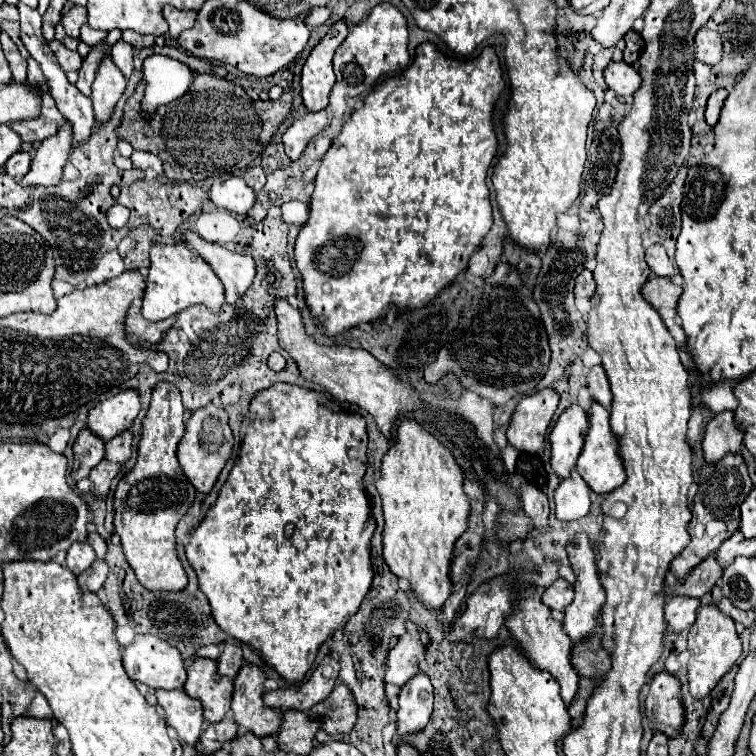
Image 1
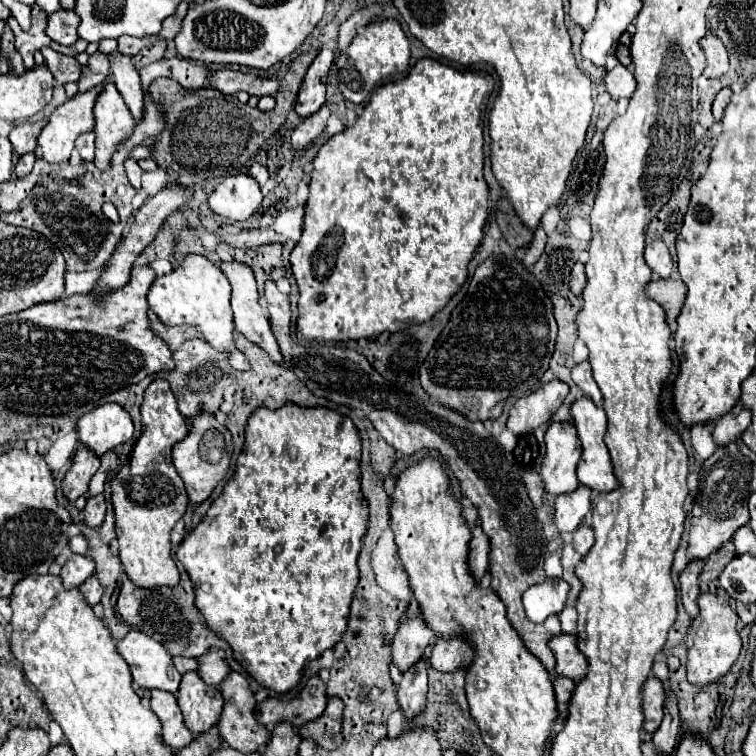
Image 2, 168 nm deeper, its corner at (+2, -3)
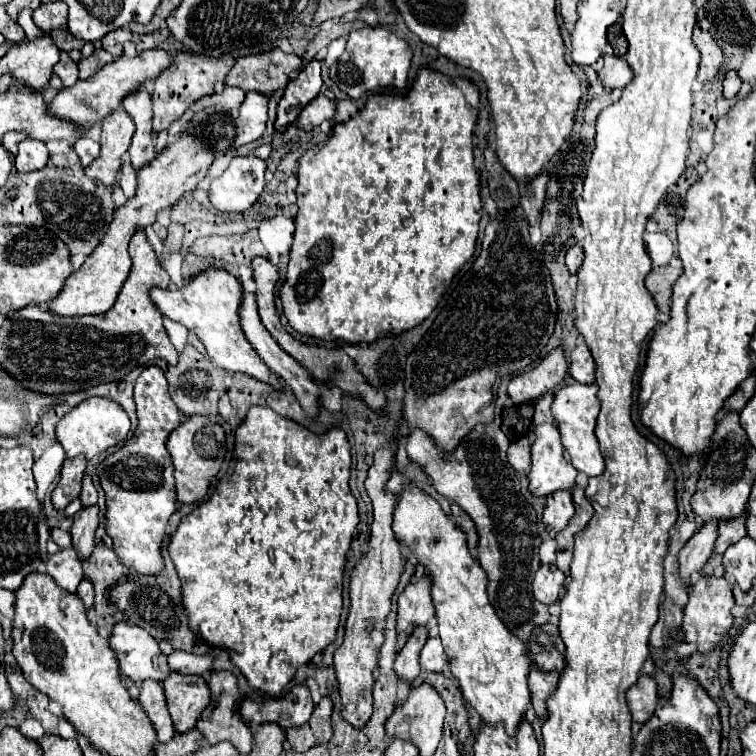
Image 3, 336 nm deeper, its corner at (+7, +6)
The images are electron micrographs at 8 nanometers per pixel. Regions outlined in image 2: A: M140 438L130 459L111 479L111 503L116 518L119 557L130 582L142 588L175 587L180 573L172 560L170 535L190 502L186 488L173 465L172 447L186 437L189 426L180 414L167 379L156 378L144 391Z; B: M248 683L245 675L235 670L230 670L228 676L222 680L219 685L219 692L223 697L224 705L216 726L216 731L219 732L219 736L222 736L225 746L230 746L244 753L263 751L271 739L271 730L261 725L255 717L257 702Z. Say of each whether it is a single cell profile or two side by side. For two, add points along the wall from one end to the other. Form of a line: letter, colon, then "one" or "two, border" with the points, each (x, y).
A: one
B: one

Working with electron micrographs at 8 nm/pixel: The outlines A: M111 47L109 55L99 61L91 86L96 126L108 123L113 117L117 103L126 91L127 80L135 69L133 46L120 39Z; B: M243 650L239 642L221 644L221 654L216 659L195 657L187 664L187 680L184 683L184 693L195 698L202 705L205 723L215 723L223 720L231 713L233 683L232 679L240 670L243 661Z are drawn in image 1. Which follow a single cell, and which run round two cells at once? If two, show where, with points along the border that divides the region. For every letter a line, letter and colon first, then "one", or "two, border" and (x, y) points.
A: two, border (109, 54), (109, 57), (126, 81)
B: two, border (215, 659), (216, 671), (231, 679)

